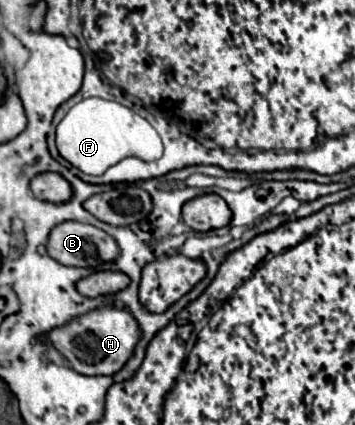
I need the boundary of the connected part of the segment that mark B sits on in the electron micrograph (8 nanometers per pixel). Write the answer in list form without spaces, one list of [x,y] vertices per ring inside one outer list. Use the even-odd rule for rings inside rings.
[[[63,221],[51,229],[47,253],[61,265],[97,269],[99,265],[117,259],[119,247],[111,235],[93,225]]]

